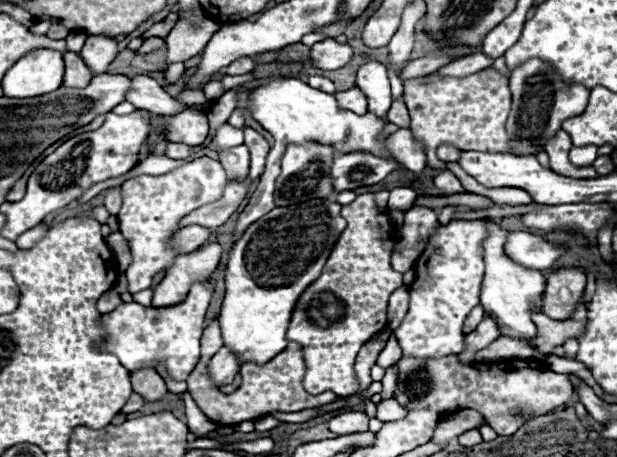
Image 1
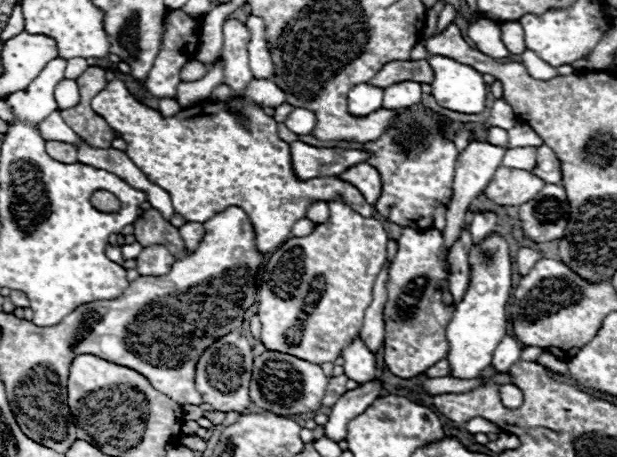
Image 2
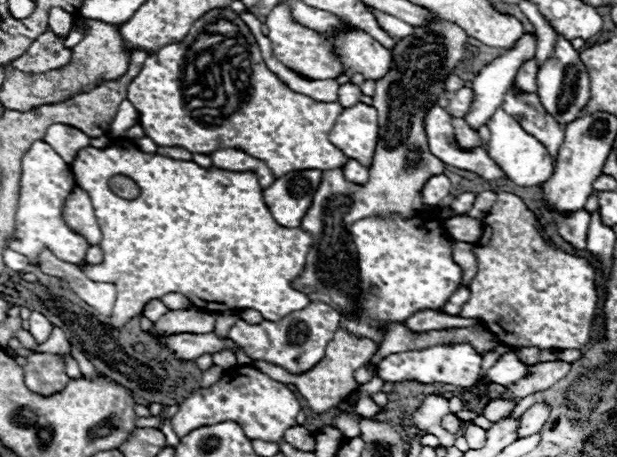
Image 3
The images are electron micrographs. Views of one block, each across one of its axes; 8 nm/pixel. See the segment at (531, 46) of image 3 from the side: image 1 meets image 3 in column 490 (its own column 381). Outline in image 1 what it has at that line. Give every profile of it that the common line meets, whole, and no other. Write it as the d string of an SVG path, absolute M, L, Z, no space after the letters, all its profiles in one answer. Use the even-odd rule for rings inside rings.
M370 60L364 62L358 68L358 78L356 78L356 86L366 94L368 98L368 110L384 116L392 104L390 98L390 80L386 74L386 66L378 60Z

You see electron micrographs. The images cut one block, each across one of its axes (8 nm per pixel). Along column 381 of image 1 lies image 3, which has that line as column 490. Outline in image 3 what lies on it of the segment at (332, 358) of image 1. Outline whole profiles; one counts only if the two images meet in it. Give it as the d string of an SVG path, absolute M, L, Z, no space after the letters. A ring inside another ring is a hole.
M498 192L494 206L482 220L482 236L472 244L478 272L470 282L470 298L458 316L478 320L510 348L580 350L588 344L596 318L596 270L586 258L546 246L534 228L536 222L538 218L522 198Z

